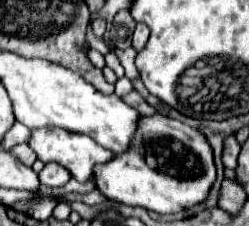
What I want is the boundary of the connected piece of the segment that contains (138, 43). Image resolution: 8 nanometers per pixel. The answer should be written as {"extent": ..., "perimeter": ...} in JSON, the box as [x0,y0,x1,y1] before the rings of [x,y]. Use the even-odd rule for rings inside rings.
{"extent":[133,24,149,52],"perimeter":[[[137,24],[135,32],[133,32],[133,48],[139,52],[145,46],[147,40],[149,40],[149,28],[147,28],[147,24]]]}

